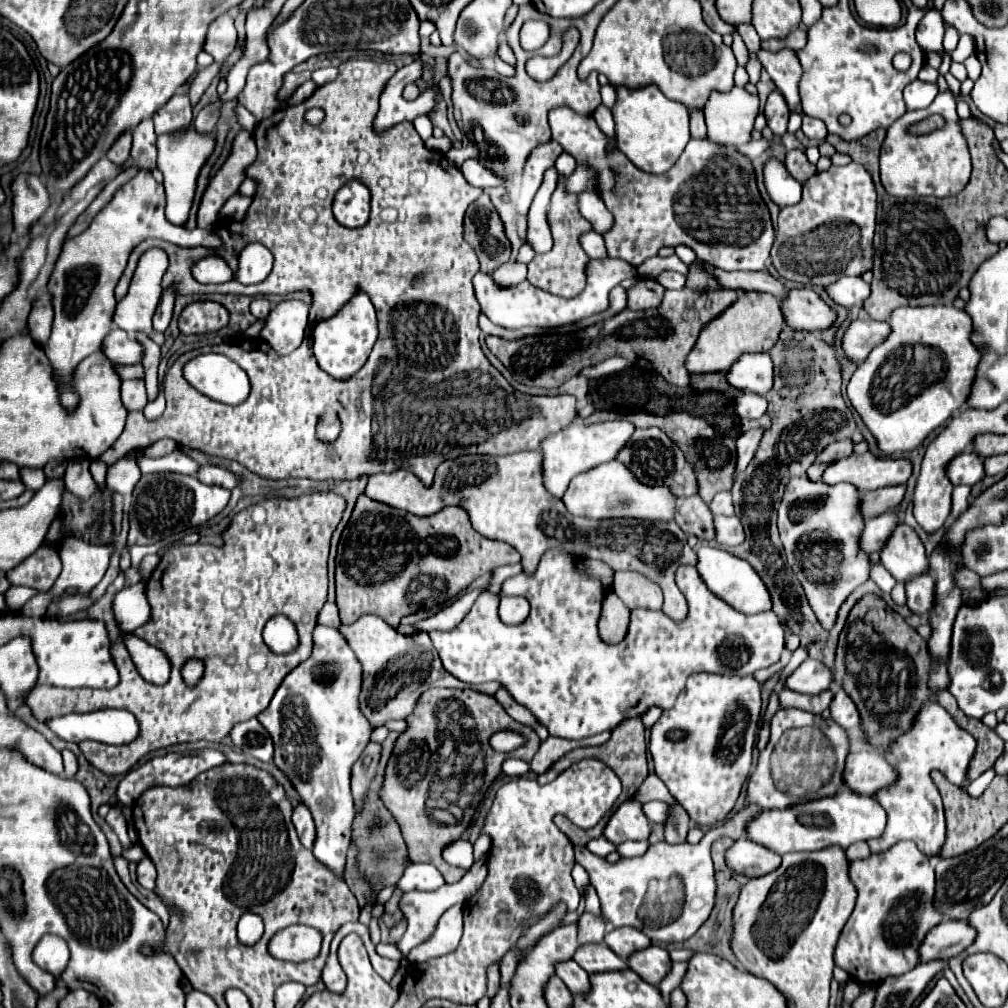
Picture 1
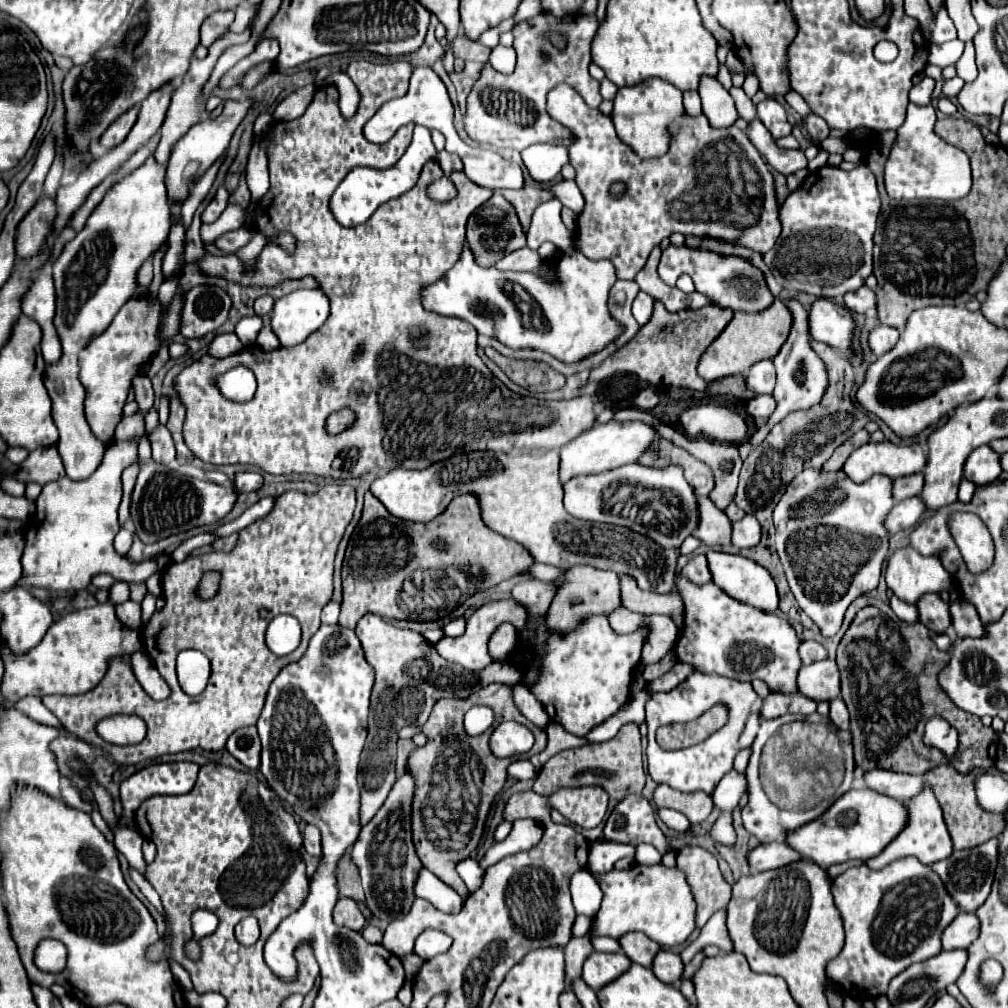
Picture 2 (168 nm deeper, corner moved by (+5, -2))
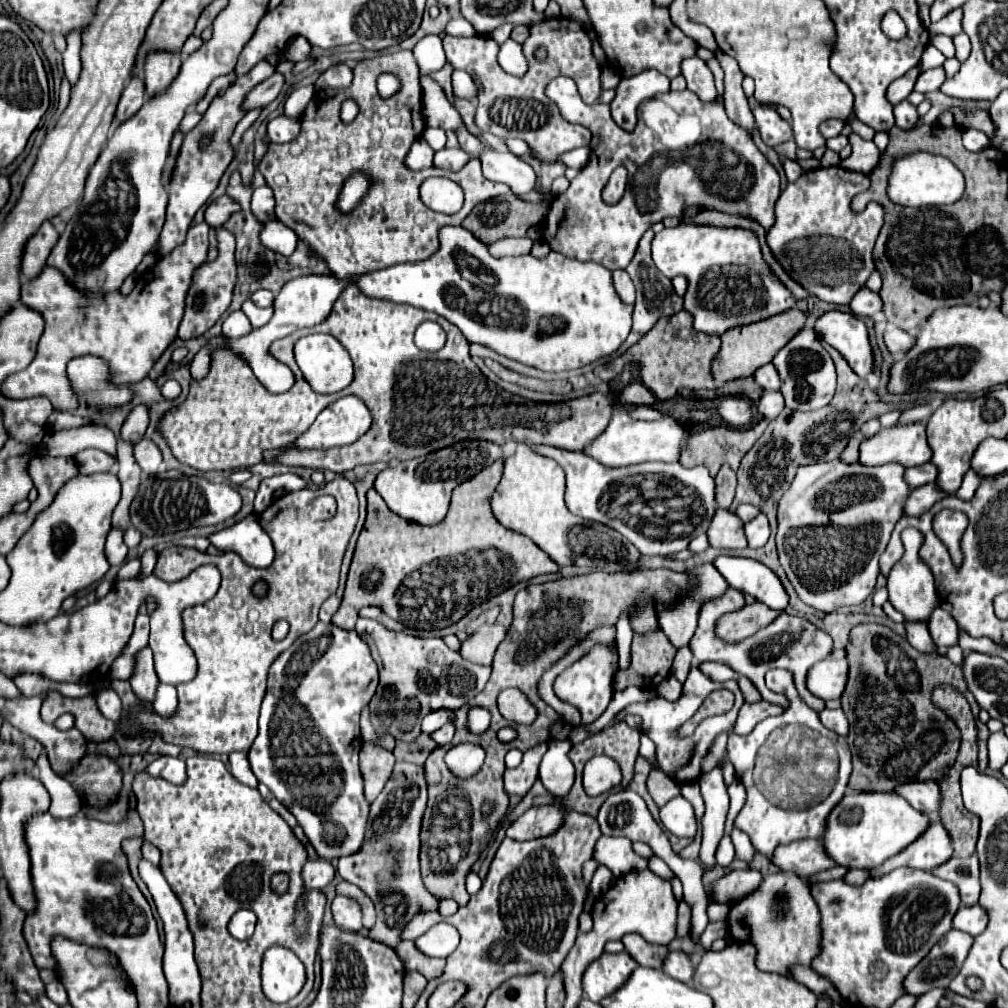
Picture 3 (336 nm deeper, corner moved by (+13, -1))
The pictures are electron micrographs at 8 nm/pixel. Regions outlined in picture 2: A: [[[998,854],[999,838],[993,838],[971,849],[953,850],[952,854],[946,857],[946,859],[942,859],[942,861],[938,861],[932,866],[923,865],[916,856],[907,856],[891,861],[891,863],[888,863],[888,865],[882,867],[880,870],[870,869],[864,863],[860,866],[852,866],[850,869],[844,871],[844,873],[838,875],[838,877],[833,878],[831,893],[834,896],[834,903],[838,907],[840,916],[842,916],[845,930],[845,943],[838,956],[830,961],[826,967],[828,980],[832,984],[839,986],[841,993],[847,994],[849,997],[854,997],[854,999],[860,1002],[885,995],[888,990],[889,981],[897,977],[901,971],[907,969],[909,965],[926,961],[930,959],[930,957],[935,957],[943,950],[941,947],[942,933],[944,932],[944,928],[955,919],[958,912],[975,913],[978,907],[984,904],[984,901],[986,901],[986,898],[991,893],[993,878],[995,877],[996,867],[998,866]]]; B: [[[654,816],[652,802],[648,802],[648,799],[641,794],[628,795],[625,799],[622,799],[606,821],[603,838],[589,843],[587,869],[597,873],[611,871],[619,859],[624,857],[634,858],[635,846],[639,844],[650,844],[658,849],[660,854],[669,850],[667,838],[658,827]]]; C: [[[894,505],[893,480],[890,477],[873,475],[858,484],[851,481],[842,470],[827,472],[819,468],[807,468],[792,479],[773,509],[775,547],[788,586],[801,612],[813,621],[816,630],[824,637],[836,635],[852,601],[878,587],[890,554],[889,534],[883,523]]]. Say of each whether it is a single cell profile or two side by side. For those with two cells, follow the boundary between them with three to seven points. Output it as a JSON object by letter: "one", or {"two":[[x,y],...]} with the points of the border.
{"A":{"two":[[931,866],[930,868],[941,880],[945,890],[959,911]]},"B":{"two":[[602,839],[618,842],[634,846]]},"C":"one"}

